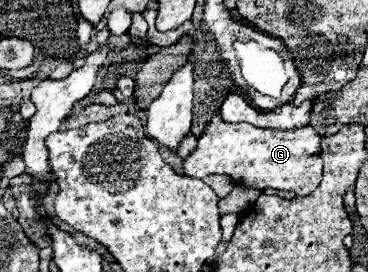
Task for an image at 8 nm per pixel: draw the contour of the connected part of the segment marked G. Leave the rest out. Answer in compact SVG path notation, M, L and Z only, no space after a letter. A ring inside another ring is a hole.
M216 110L214 118L204 128L204 134L198 136L196 150L188 154L188 158L184 158L182 164L184 164L184 174L194 178L204 178L208 174L226 174L236 184L248 188L294 190L298 196L306 196L318 188L322 178L322 166L316 162L318 154L320 154L320 136L310 124L296 130L270 130L270 128L256 128L252 124L228 124L220 120L220 110Z

